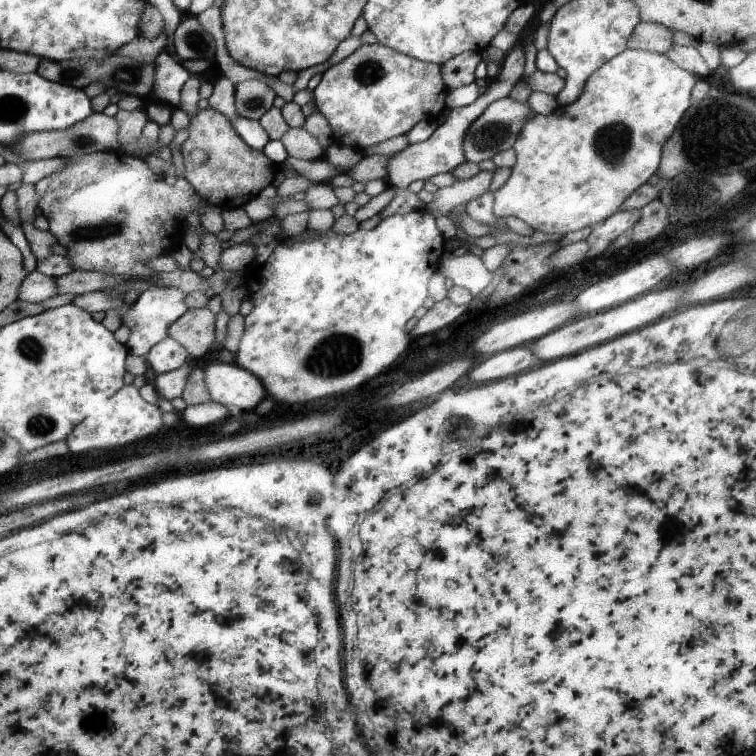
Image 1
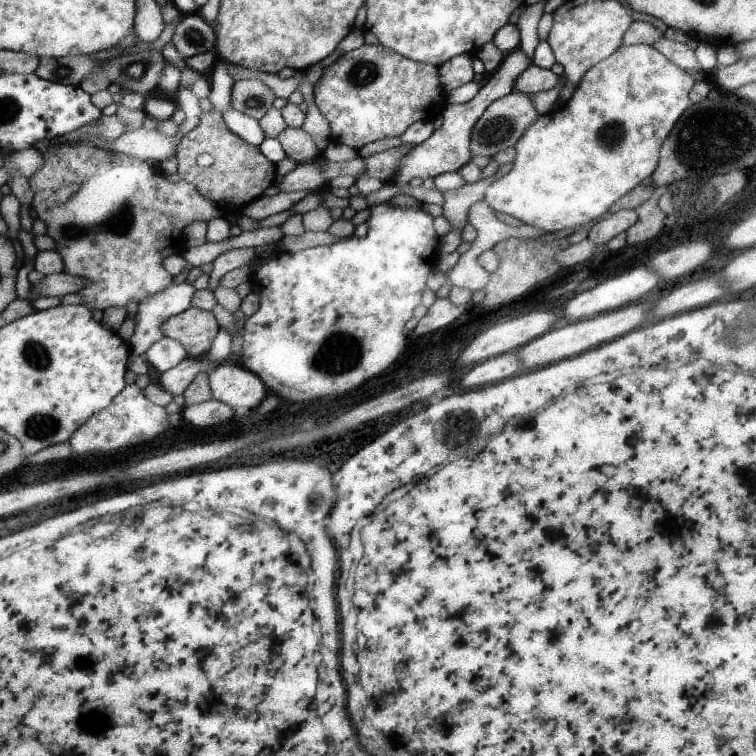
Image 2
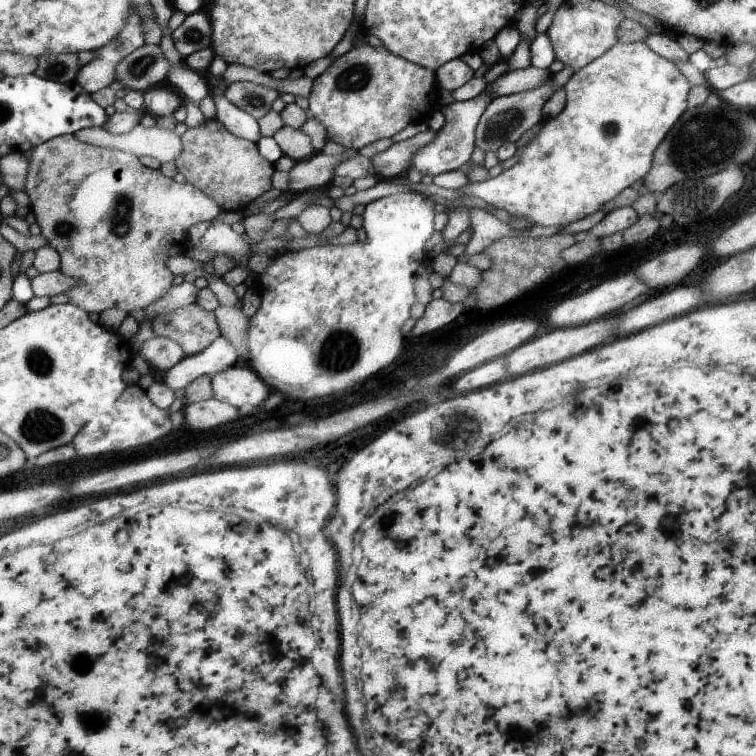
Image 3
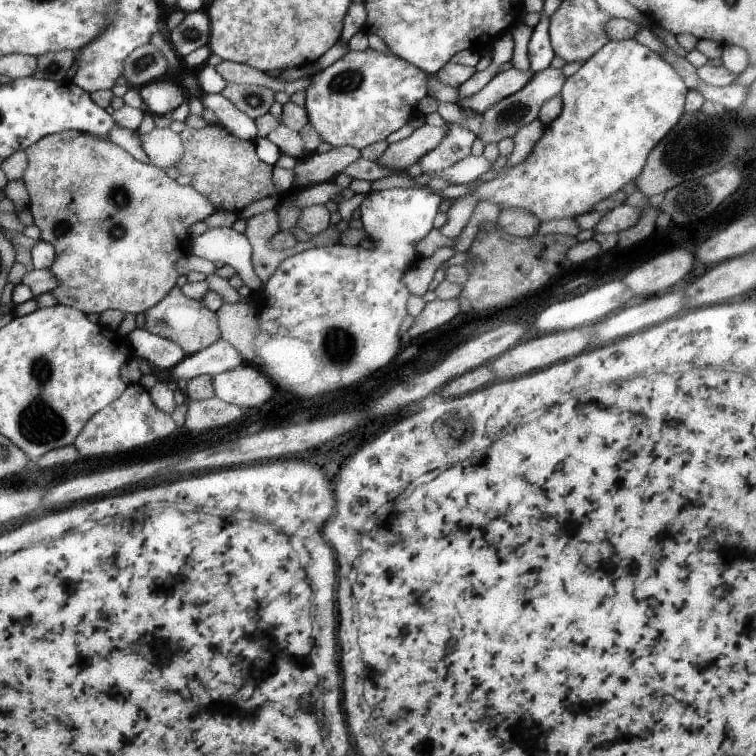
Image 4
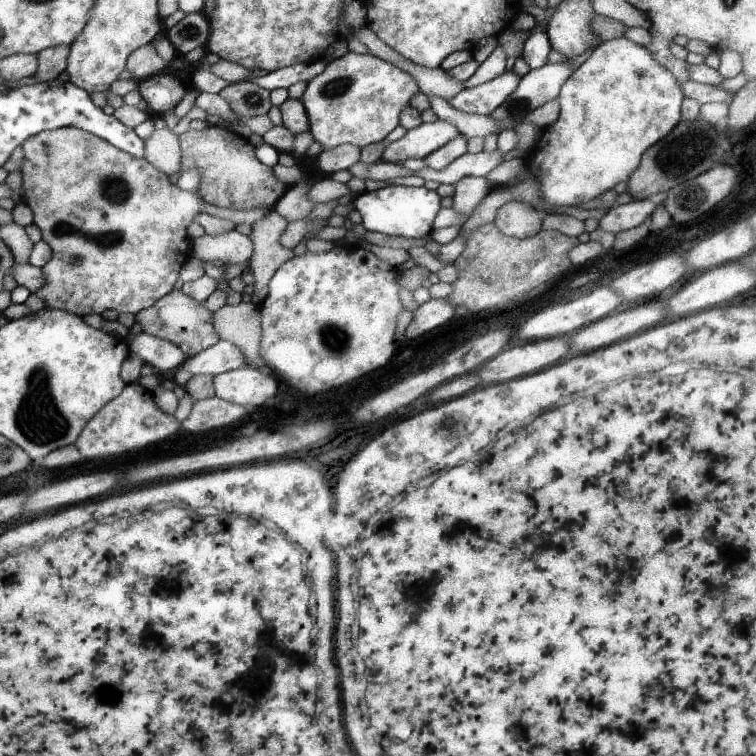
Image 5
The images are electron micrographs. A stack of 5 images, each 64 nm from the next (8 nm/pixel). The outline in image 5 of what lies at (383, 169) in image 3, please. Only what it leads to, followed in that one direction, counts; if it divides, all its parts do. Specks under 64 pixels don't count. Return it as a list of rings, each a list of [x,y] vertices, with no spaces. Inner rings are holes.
[[[438,119],[436,122],[423,123],[408,129],[402,138],[386,146],[381,159],[401,165],[406,158],[424,158],[442,144],[456,138],[458,134],[458,128],[446,120]]]

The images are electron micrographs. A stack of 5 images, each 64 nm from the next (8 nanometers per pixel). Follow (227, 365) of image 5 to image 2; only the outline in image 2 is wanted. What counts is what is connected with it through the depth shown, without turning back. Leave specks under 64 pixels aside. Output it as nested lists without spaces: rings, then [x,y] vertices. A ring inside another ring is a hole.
[[[218,328],[210,350],[198,358],[188,357],[174,368],[163,372],[159,379],[160,386],[166,388],[173,397],[182,394],[198,372],[209,373],[226,362],[233,353],[231,335],[224,328]]]

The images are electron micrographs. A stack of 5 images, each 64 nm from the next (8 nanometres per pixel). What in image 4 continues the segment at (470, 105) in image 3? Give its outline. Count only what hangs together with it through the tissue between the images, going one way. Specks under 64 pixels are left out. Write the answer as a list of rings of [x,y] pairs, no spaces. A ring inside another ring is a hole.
[[[449,124],[446,136],[436,144],[434,150],[428,150],[419,158],[420,168],[423,173],[442,172],[456,164],[458,160],[471,155],[471,148],[476,140],[476,135],[468,128],[462,128],[458,124]]]

